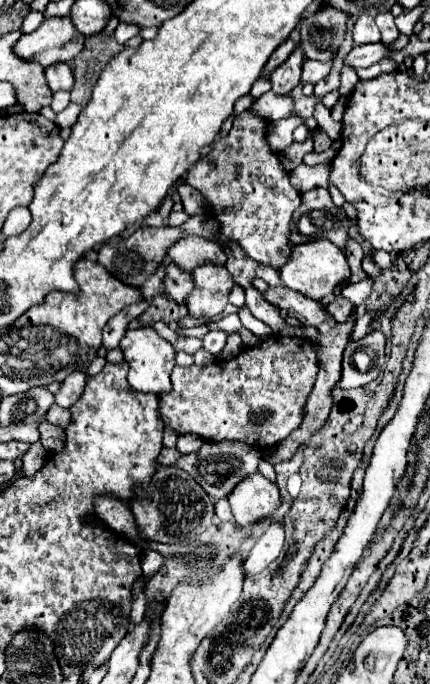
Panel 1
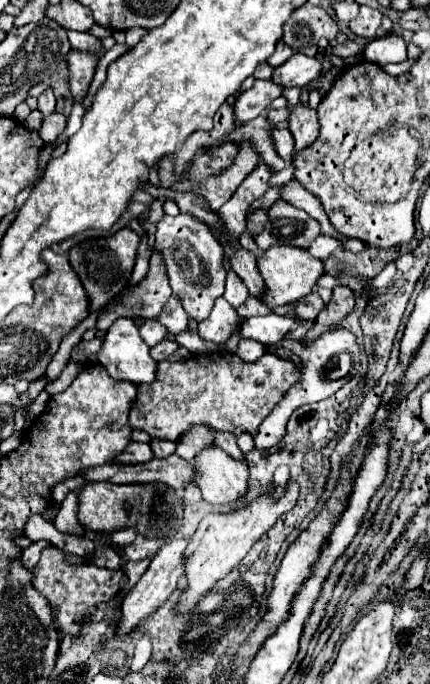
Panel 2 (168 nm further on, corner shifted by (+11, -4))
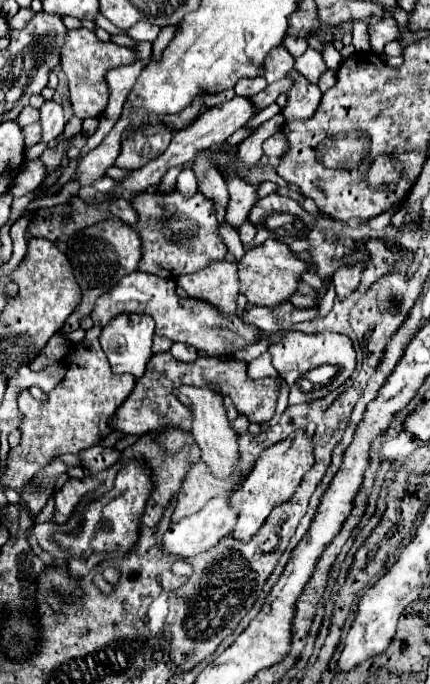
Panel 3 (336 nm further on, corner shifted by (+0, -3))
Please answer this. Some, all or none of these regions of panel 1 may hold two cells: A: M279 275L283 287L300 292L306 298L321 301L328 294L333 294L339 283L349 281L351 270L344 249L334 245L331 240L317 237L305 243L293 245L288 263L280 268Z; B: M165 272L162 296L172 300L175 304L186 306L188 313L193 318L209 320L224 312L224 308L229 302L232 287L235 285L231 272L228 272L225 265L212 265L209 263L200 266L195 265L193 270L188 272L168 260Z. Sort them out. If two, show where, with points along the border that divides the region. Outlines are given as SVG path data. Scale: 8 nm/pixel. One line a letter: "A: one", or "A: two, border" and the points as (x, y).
A: one
B: two, border (191, 271), (194, 286), (186, 300), (186, 305)

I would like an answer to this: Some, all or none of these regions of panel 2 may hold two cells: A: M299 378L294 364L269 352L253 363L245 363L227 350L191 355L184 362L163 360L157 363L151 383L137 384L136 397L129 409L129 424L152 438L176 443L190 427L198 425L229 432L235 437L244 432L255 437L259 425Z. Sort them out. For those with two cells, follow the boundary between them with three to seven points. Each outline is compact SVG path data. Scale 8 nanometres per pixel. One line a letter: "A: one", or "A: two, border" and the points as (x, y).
A: one

